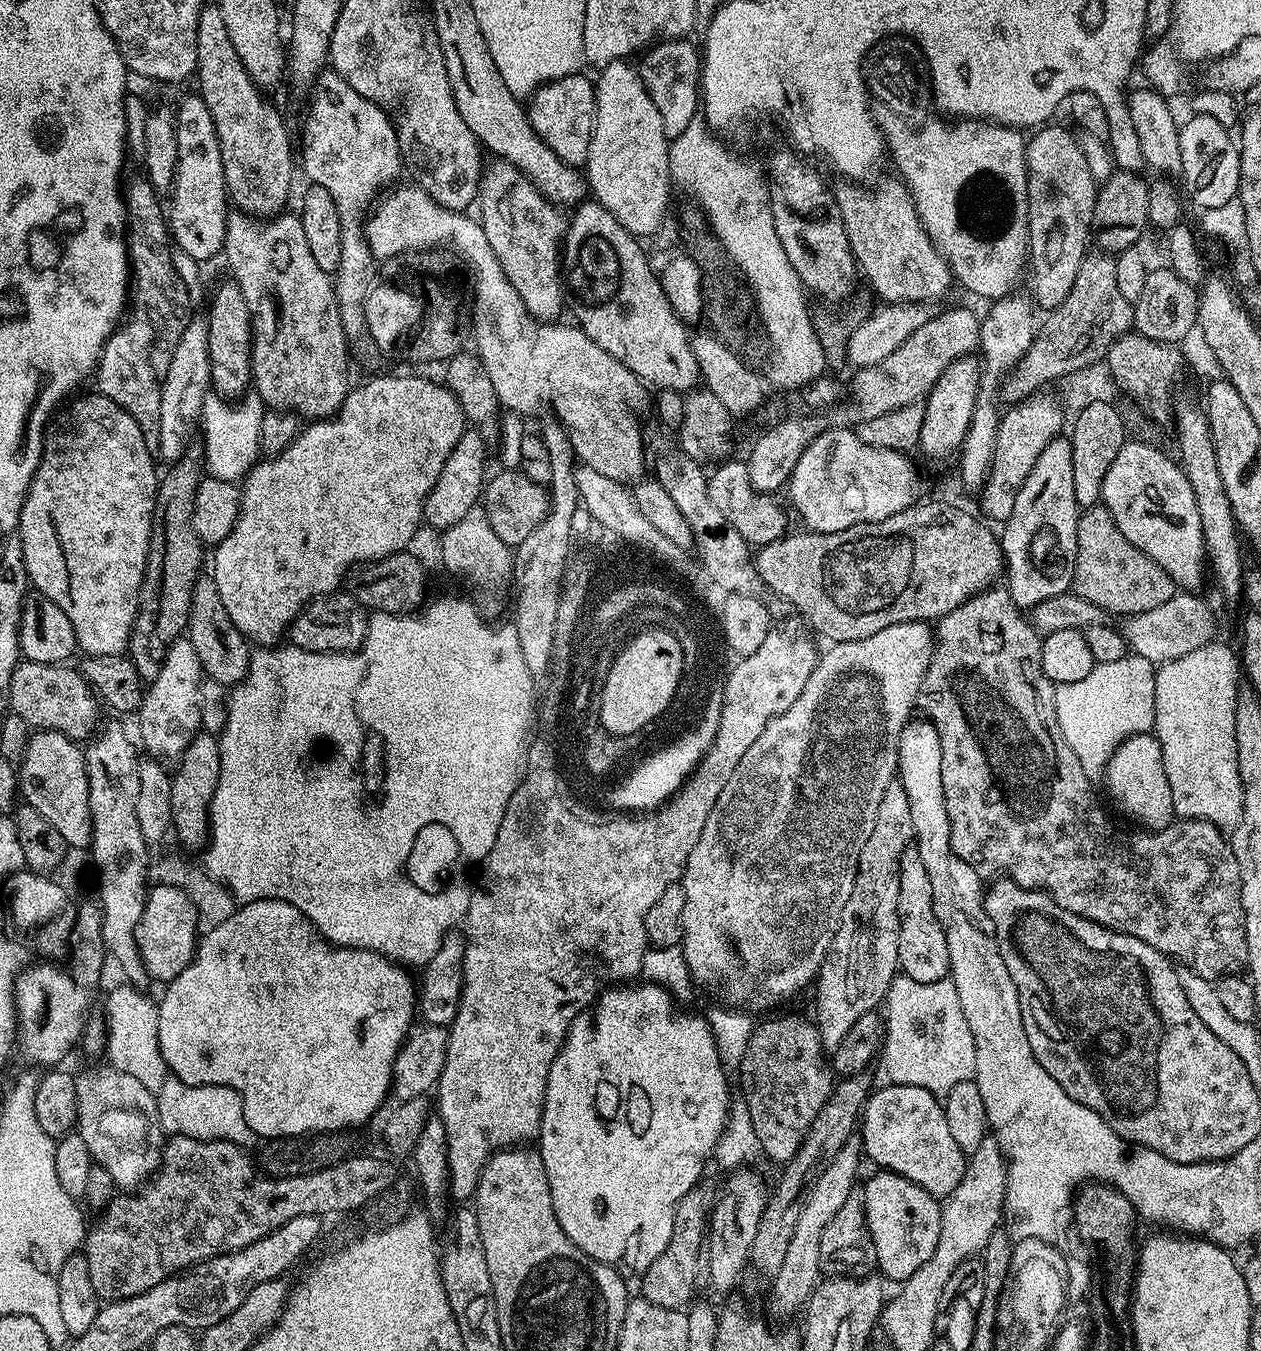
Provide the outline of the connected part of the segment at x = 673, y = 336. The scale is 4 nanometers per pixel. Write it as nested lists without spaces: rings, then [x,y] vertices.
[[[595,202],[575,205],[576,212],[566,224],[562,245],[562,279],[570,297],[570,312],[576,315],[575,323],[606,354],[618,358],[645,385],[653,389],[674,390],[685,394],[701,383],[699,366],[696,365],[690,328],[672,308],[660,284],[657,269],[652,269],[648,256],[639,239],[632,235],[610,210]]]

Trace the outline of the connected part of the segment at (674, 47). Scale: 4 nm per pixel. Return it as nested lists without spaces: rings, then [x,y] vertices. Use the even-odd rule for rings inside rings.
[[[677,38],[675,40],[661,40],[653,44],[643,53],[644,61],[638,64],[640,81],[646,86],[654,106],[658,106],[658,114],[662,114],[662,130],[669,141],[678,138],[690,122],[698,118],[698,109],[702,104],[700,94],[700,65],[701,53],[691,44],[691,39]]]

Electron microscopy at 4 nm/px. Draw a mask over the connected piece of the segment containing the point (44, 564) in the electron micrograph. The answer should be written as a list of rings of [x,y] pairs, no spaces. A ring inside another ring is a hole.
[[[99,394],[80,396],[64,413],[62,412],[49,423],[45,431],[44,453],[40,455],[40,465],[30,482],[24,505],[20,511],[19,534],[24,571],[28,573],[31,587],[39,595],[50,598],[50,602],[54,602],[54,606],[59,606],[62,614],[66,614],[66,618],[70,618],[70,626],[74,626],[76,642],[81,653],[84,652],[88,656],[123,656],[128,651],[128,639],[140,609],[140,591],[144,581],[144,567],[150,546],[152,515],[158,487],[157,461],[154,459],[154,453],[146,446],[146,438],[142,438],[142,430],[138,426],[138,422],[134,422],[134,418],[130,418],[130,414],[126,414],[126,410],[115,404],[108,396]]]

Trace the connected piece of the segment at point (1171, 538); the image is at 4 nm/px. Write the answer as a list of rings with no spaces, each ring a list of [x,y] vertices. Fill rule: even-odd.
[[[1129,439],[1118,450],[1118,458],[1110,462],[1110,470],[1106,470],[1106,478],[1102,482],[1101,501],[1110,510],[1118,530],[1131,544],[1138,546],[1176,584],[1177,589],[1193,594],[1201,591],[1206,576],[1206,553],[1202,538],[1202,518],[1198,518],[1198,502],[1194,502],[1194,490],[1190,490],[1190,482],[1180,469],[1179,463],[1172,460],[1160,448],[1152,444],[1143,444],[1140,440]]]

